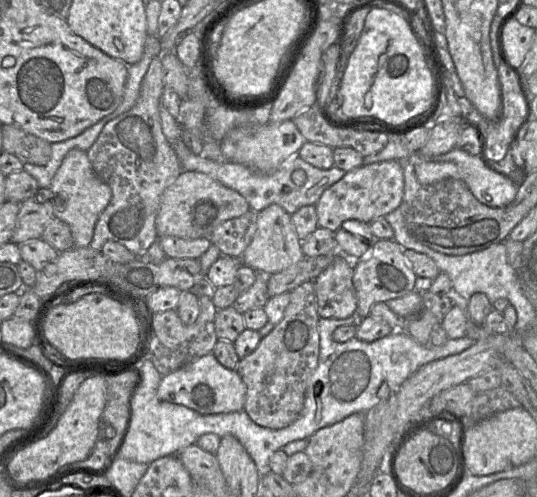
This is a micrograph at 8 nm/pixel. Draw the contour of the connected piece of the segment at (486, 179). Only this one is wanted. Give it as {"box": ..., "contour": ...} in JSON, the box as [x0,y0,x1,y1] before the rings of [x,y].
{"box":[431,149,518,208],"contour":[[[459,149],[431,158],[433,162],[452,162],[461,174],[475,198],[493,208],[511,203],[517,194],[518,185],[511,179],[493,170],[480,155],[471,155]]]}

